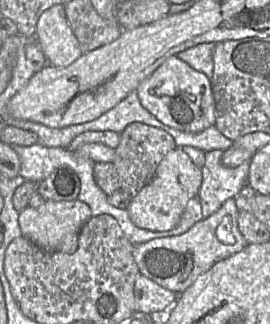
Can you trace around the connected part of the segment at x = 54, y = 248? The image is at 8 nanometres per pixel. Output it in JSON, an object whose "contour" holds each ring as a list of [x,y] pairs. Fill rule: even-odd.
{"contour":[[[75,199],[71,201],[47,200],[37,208],[26,207],[19,212],[18,223],[22,236],[47,252],[74,253],[84,224],[92,217],[90,207]]]}

